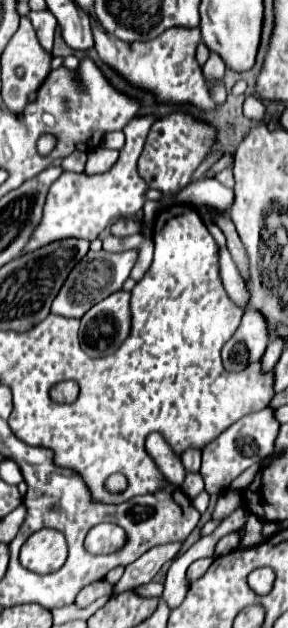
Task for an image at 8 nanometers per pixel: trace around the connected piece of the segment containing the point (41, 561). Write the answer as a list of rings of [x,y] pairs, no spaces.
[[[41,529],[39,533],[33,533],[22,546],[22,565],[39,575],[59,571],[67,556],[66,539],[55,529]]]

